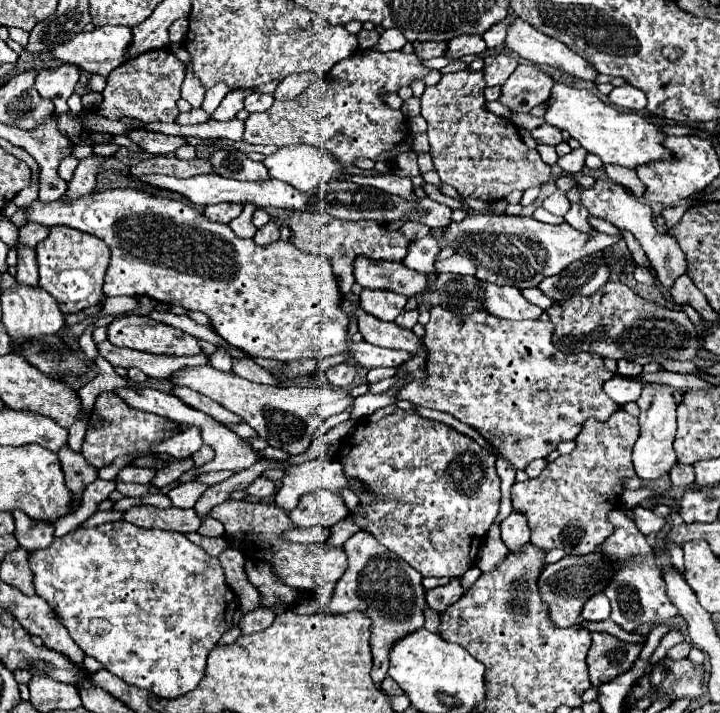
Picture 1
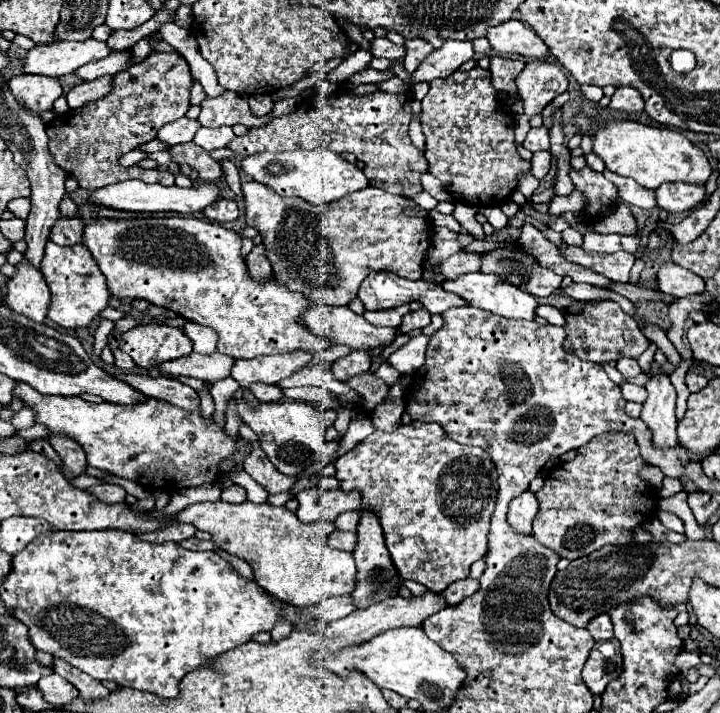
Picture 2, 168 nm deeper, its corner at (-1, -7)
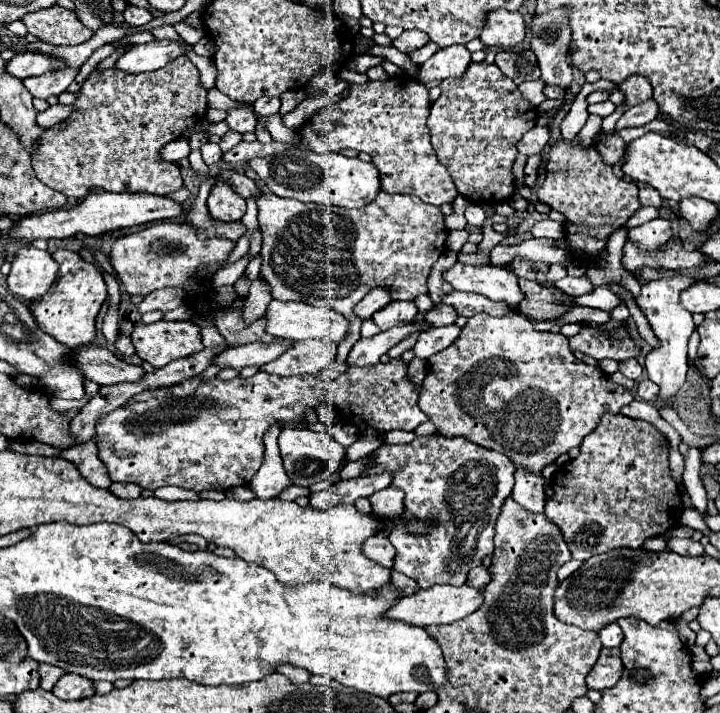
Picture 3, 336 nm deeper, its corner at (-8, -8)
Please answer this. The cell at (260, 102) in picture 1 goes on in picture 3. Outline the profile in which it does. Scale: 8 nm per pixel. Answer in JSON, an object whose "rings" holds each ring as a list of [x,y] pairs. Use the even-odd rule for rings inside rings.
{"rings":[[[260,97],[254,101],[254,111],[260,115],[260,117],[270,117],[270,115],[276,115],[278,109],[280,109],[280,99],[278,97]]]}

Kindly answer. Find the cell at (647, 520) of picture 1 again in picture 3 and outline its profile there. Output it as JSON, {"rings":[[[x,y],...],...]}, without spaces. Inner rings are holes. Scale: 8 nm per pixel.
{"rings":[[[670,537],[666,541],[668,549],[670,551],[676,551],[680,555],[690,555],[690,557],[698,557],[698,555],[704,555],[704,549],[698,541],[694,539],[678,539],[678,537]]]}

